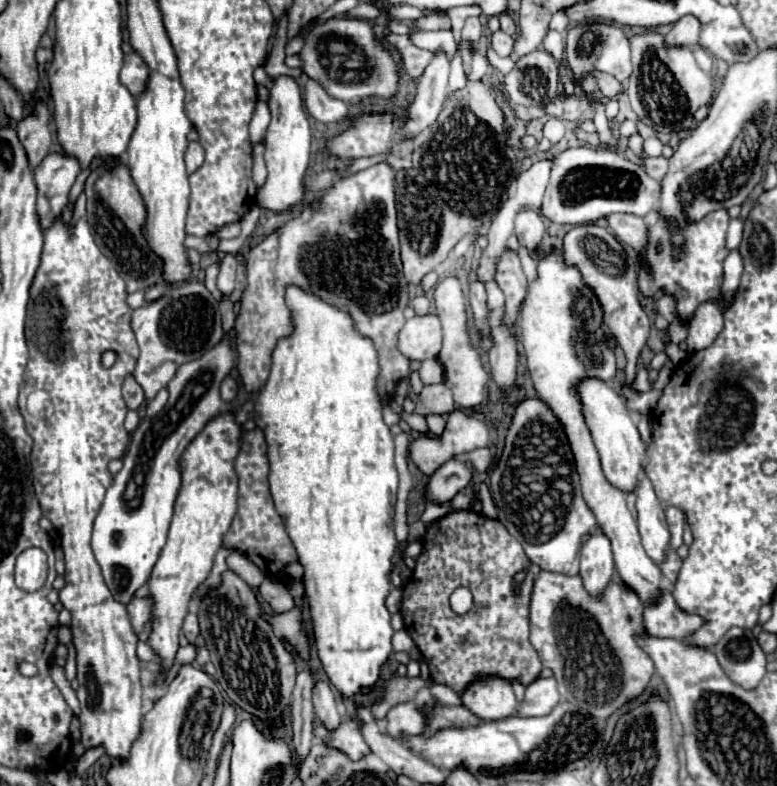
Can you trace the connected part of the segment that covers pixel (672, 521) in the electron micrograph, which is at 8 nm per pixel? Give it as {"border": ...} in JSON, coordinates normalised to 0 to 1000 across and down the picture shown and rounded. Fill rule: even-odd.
{"border":[[[858,645],[856,648],[861,676],[864,676],[864,696],[874,698],[879,691],[879,673],[882,673],[882,653],[874,645]]]}

